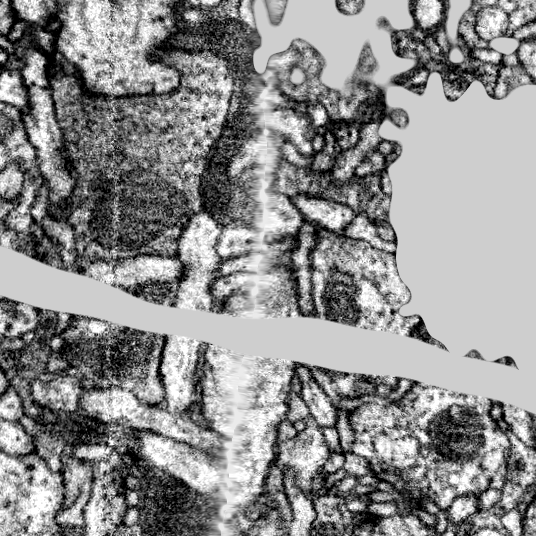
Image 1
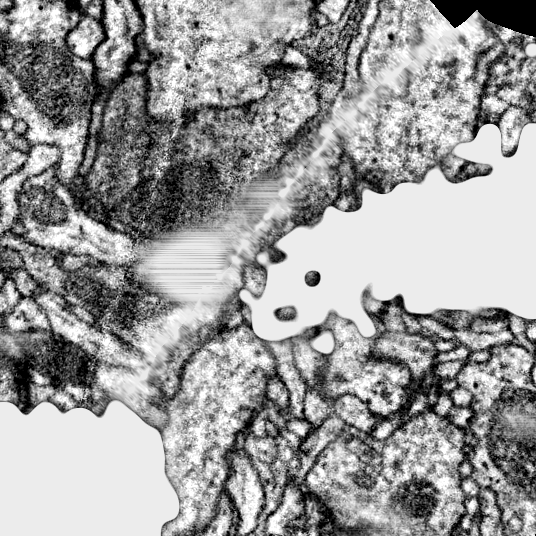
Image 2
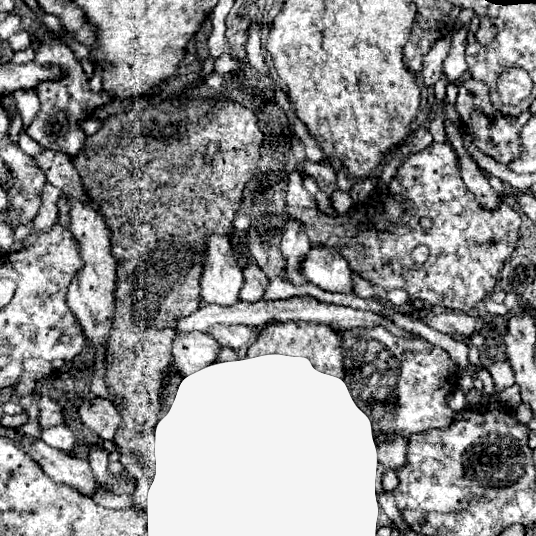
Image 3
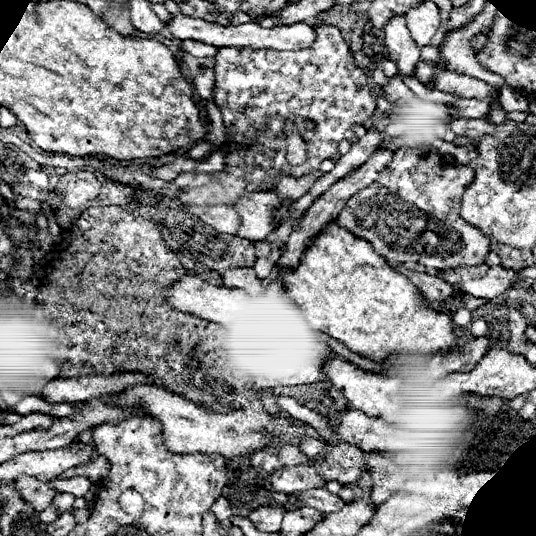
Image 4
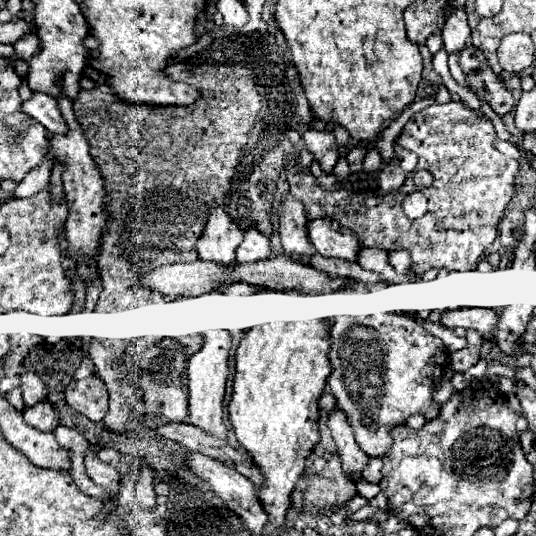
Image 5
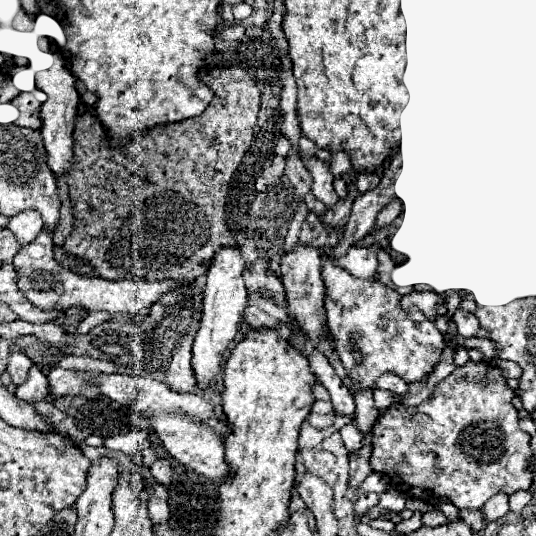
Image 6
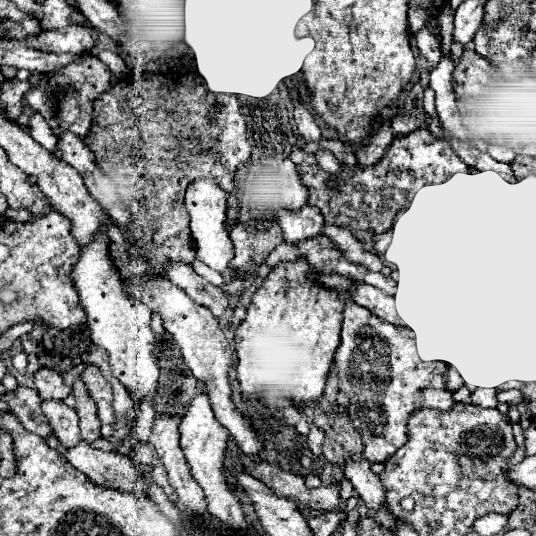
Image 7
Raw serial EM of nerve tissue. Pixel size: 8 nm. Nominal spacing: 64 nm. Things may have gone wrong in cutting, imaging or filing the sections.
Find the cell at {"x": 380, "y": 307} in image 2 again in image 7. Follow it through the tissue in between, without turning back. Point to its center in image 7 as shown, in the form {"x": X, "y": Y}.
{"x": 298, "y": 227}

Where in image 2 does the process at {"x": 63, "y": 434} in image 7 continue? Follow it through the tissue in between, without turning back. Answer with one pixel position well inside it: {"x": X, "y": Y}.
{"x": 4, "y": 301}

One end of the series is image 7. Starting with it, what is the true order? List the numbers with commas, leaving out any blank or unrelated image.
7, 4, 3, 5, 1, 6, 2

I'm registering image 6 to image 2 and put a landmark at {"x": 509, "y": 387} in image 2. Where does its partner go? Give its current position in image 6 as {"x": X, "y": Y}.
{"x": 532, "y": 308}

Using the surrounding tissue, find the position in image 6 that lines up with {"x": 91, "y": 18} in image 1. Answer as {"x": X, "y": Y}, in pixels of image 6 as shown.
{"x": 117, "y": 43}

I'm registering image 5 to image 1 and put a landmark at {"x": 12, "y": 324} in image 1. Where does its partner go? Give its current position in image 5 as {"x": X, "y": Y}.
{"x": 42, "y": 303}

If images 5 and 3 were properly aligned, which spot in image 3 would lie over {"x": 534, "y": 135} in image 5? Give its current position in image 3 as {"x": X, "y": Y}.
{"x": 535, "y": 178}

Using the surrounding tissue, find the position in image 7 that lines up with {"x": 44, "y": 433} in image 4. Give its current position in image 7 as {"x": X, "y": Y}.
{"x": 19, "y": 145}

